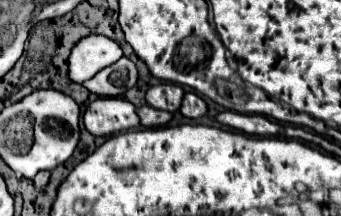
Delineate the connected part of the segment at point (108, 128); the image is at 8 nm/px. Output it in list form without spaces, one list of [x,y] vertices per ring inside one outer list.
[[[96,98],[84,112],[84,126],[94,136],[112,136],[116,132],[140,126],[136,106],[124,98]]]

